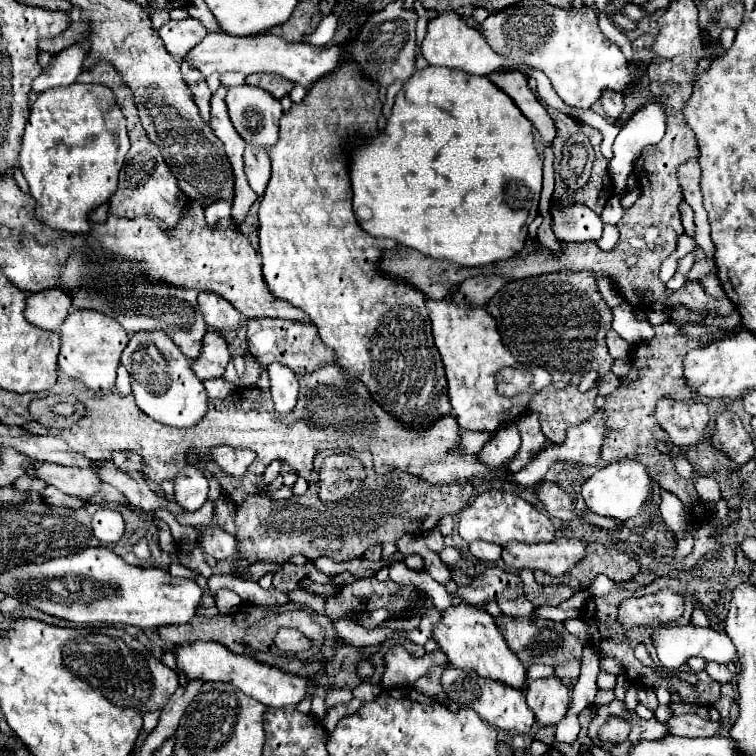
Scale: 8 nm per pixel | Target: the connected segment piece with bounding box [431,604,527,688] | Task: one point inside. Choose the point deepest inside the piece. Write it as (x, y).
(468, 635)

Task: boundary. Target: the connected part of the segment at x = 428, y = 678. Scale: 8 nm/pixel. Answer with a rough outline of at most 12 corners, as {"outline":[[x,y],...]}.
{"outline":[[431,666],[431,672],[417,680],[417,690],[425,696],[443,698],[439,684],[445,666]]}

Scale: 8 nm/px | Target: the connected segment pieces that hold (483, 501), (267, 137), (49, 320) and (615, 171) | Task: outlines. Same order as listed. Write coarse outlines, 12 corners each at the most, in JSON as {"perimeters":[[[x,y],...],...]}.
{"perimeters":[[[501,490],[459,514],[465,542],[551,542],[555,526]],[[253,86],[229,88],[233,128],[249,146],[277,144],[281,102]],[[61,288],[27,298],[25,318],[59,330],[71,300]],[[649,102],[621,128],[609,172],[617,190],[641,150],[661,142],[665,116]]]}

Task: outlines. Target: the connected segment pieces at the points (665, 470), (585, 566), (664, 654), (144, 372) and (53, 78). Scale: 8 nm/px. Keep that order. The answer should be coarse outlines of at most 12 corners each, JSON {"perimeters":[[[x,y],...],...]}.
{"perimeters":[[[673,322],[633,346],[629,374],[605,398],[601,458],[635,458],[671,474],[655,420],[661,396],[699,400],[683,358],[691,340]],[[595,542],[563,578],[535,570],[541,586],[588,588],[600,574],[615,582],[639,574],[635,554]],[[693,622],[657,626],[653,640],[667,672],[693,656],[737,664],[725,632]],[[163,330],[135,332],[121,364],[137,406],[191,428],[207,394]],[[89,42],[55,54],[31,90],[69,86],[81,74]]]}

